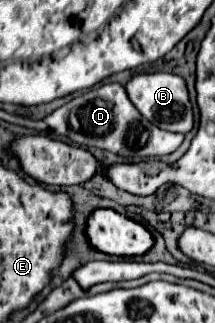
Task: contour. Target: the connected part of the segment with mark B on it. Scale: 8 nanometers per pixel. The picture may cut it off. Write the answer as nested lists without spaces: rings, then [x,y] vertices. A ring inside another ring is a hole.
[[[162,71],[134,75],[126,85],[126,93],[128,93],[130,101],[134,103],[134,107],[142,113],[142,117],[148,119],[150,123],[158,125],[160,129],[166,129],[166,131],[172,131],[172,133],[192,131],[194,111],[192,111],[192,105],[190,105],[186,81],[180,75],[162,73]]]

